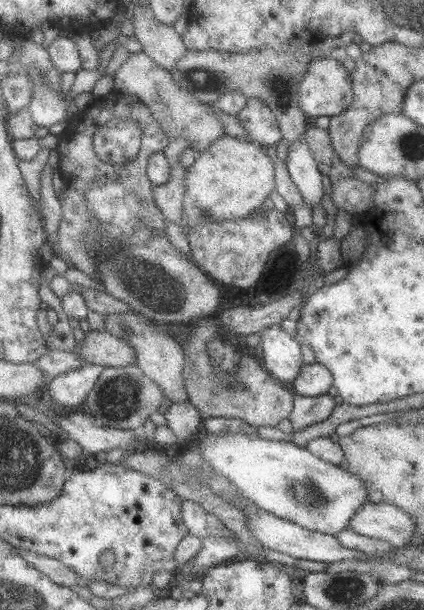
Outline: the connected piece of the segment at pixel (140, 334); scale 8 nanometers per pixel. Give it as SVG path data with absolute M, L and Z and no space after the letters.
M116 313L104 316L104 332L123 340L134 352L135 364L140 371L151 379L163 391L168 403L182 403L188 401L188 396L183 390L183 375L181 371L185 366L182 347L171 337L162 335L156 327L148 324L148 320L140 319L132 313Z

